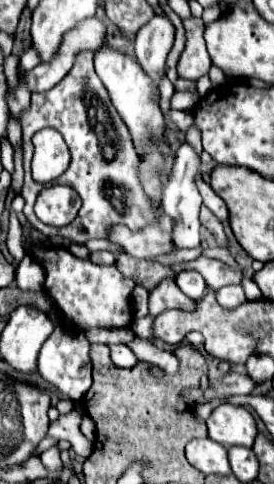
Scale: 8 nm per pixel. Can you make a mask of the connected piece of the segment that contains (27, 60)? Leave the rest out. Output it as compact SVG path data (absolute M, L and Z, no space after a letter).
M31 46L31 48L29 48L29 50L24 54L25 55L21 56L19 62L19 66L24 70L29 71L41 63L40 58L33 46Z

